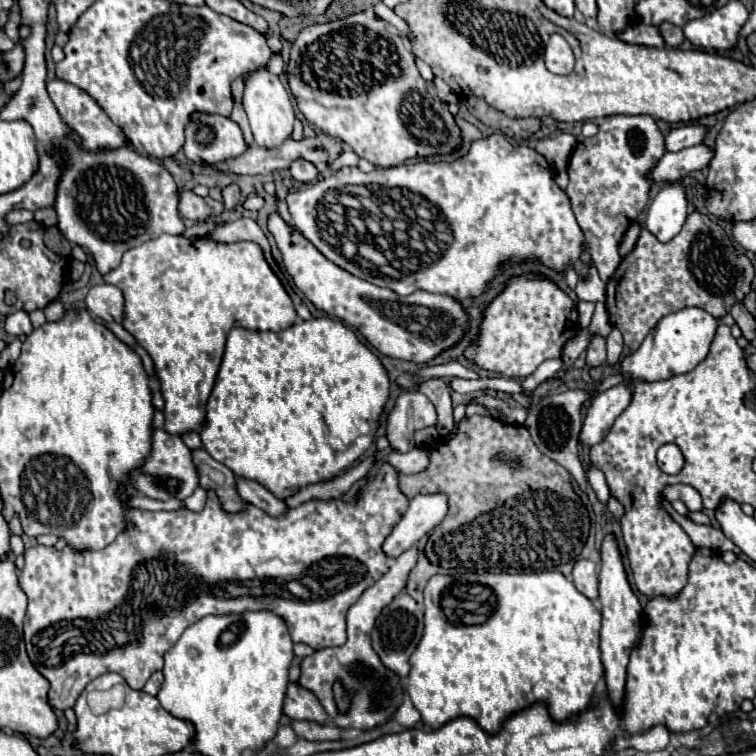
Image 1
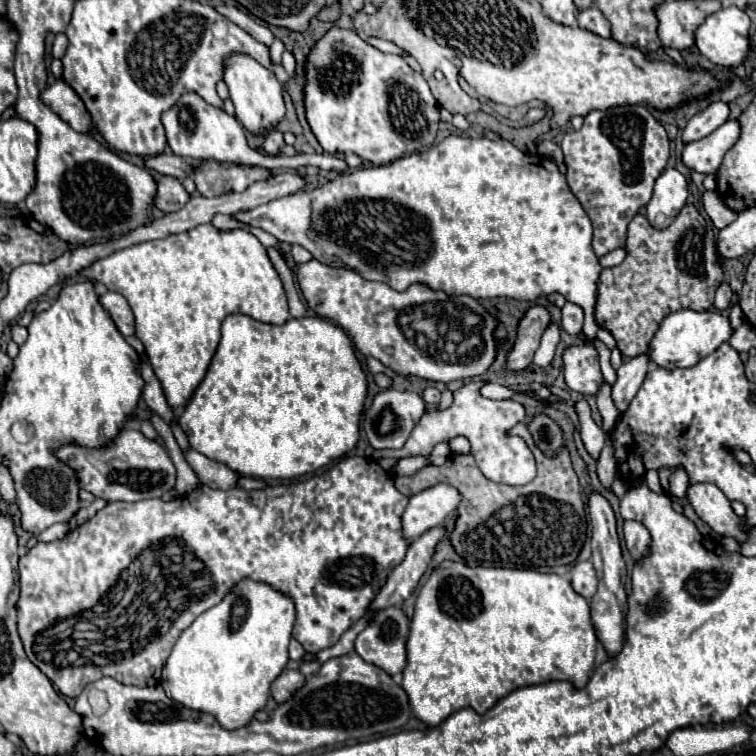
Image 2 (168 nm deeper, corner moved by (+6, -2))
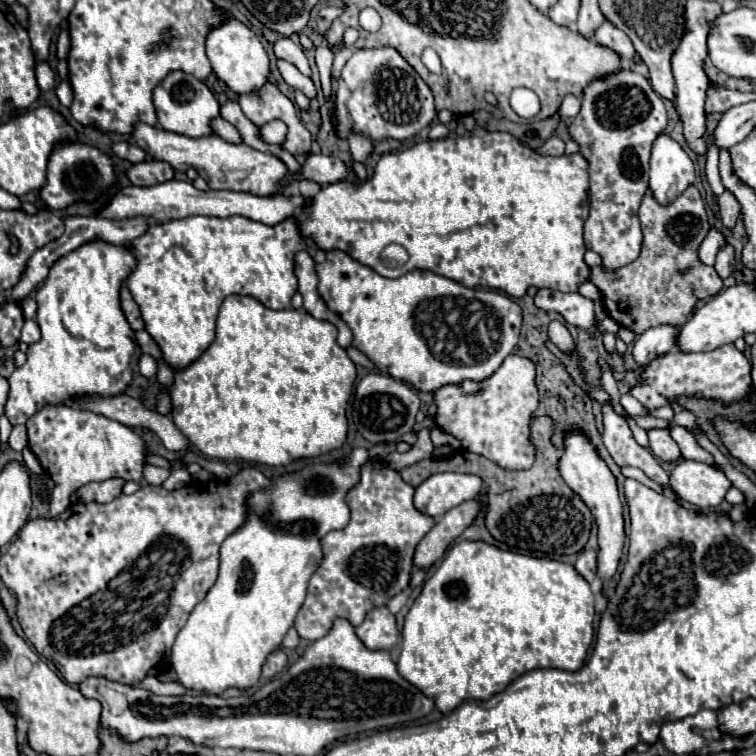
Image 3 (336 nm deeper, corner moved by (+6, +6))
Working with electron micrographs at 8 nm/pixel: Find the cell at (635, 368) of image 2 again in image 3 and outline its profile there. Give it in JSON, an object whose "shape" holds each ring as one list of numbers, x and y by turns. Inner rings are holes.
{"shape":[[650,327,634,343,634,359,644,365,658,355,676,349,678,327]]}

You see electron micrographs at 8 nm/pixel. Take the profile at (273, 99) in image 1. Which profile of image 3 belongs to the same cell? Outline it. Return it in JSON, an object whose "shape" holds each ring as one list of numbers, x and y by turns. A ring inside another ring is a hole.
{"shape":[[222,9,222,13,226,19,220,23,220,27,212,27,212,31,206,35,206,55,212,63,212,71,238,95,256,91,270,79,268,53,252,29,238,21,230,11]]}

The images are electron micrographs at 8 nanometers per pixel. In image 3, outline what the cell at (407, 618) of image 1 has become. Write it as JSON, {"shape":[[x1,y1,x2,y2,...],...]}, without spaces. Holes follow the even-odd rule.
{"shape":[[374,607,368,611,366,619,356,627,356,635,368,649,390,651,392,645,400,639,396,629,396,619,388,607]]}

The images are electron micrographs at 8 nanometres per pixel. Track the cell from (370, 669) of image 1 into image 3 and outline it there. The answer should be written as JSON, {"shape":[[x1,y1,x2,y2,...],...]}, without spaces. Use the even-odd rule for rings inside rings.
{"shape":[[472,499,466,501,454,509,450,509,446,515,442,515,436,525,432,527,432,531,418,543,416,547,416,555,414,555,414,565,416,567,432,567,448,549,448,545,466,529,472,525,472,521,476,519,476,515,480,513,482,503]]}

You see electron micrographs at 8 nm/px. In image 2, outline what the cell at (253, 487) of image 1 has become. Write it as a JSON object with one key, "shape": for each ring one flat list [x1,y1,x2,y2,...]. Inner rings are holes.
{"shape":[[190,449,184,453,188,465,196,471,196,475,200,477,200,483,208,485,208,487,216,487,216,489,234,489,240,475,236,471,232,471,230,467,212,461,204,455,200,455,198,451]]}

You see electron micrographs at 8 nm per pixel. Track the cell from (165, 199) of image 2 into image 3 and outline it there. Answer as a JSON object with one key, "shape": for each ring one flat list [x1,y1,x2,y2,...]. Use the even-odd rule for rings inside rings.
{"shape":[[144,161,144,163,134,163,124,171,124,175,130,179,132,185,156,185,174,179,174,169,164,163,164,161]]}

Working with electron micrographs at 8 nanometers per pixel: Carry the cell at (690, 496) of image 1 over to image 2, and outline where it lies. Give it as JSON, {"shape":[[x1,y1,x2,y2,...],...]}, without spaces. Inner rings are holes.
{"shape":[[660,469,658,475,660,475,660,483,662,483,662,489,666,495,678,497,678,499,686,497,686,491,688,491,686,471,682,471,682,469]]}

